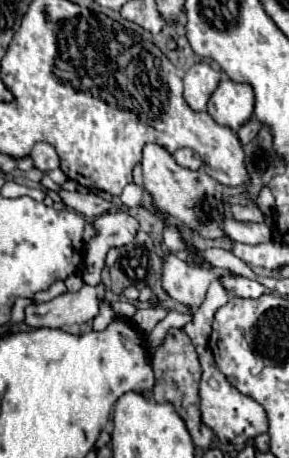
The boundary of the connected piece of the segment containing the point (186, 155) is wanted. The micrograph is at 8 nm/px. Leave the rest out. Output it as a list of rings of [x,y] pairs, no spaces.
[[[180,148],[174,152],[174,160],[184,166],[184,168],[190,168],[190,170],[198,170],[202,166],[202,160],[190,150],[190,148]]]

